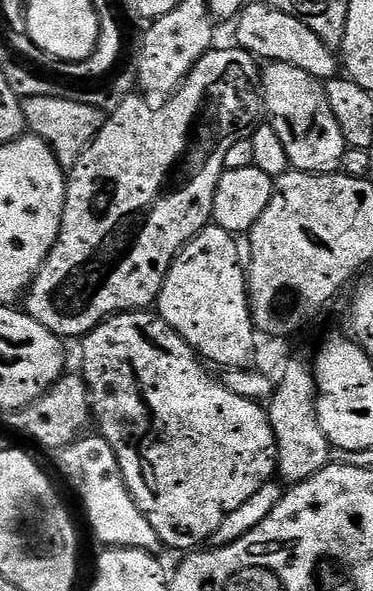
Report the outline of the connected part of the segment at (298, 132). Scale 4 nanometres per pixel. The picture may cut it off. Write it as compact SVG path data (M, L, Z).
M268 62L261 70L261 89L266 121L281 136L292 167L310 174L336 173L349 147L333 108L329 108L324 83L301 68L293 68L293 64Z

